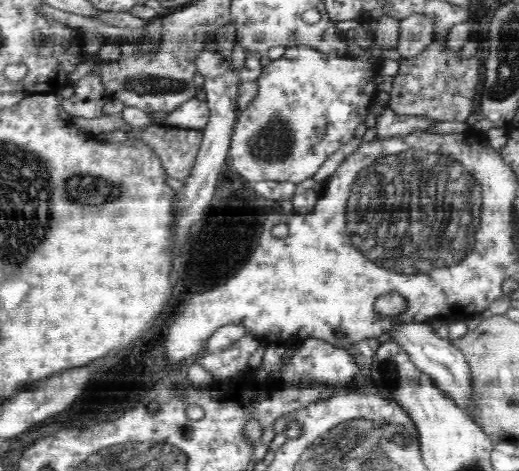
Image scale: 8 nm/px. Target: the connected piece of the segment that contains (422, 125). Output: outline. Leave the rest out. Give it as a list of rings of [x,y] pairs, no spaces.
[[[386,107],[376,118],[378,136],[406,136],[416,129],[426,130],[434,124],[434,120],[426,116],[398,115]]]

